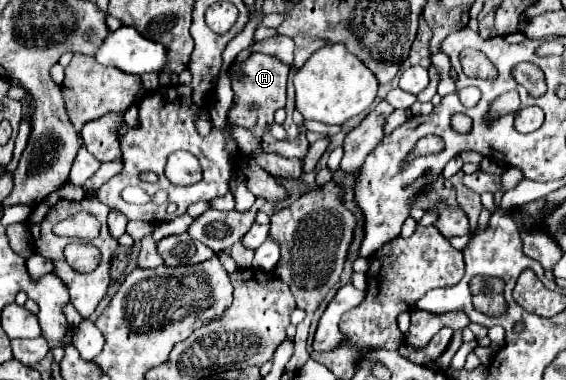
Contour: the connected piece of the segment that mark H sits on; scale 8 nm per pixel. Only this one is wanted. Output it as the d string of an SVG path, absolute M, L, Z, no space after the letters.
M253 53L253 57L249 57L249 61L243 65L233 65L229 69L229 75L231 75L235 97L239 97L239 101L235 101L235 107L229 111L227 125L235 123L263 137L265 125L273 123L273 113L285 107L285 89L287 89L289 71L291 65L279 61L273 55L259 55L259 53Z

